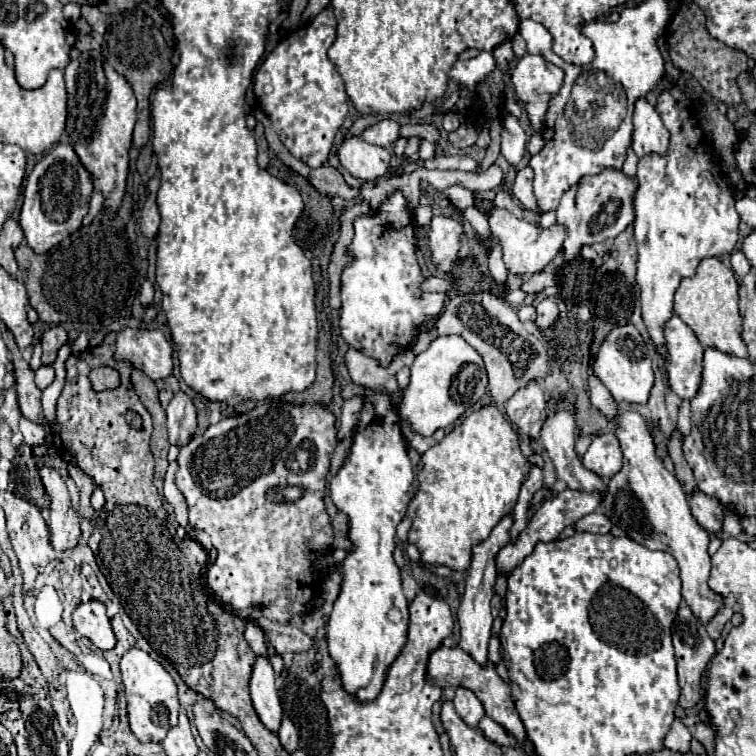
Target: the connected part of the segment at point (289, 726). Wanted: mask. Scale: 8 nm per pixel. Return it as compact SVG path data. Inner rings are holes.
M283 716L281 720L281 728L279 728L279 740L281 740L281 746L291 754L295 748L297 748L297 742L299 742L299 732L295 728L295 724L291 722L289 716Z

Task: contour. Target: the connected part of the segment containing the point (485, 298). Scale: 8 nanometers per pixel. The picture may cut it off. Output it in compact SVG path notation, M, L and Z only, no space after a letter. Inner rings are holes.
M477 292L453 296L437 318L435 328L431 332L419 332L411 350L413 354L419 354L429 346L435 336L449 334L463 336L483 356L489 376L489 394L497 406L503 406L509 396L513 396L513 392L521 388L521 384L527 384L533 378L543 378L549 370L545 348L541 346L541 342L525 330L525 326L517 318L515 308L511 308L509 302L493 294Z

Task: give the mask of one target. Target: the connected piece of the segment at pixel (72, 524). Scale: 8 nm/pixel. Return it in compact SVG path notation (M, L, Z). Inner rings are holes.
M41 468L39 470L45 492L51 500L49 504L49 544L55 550L65 550L77 544L79 540L79 516L77 512L71 508L71 500L69 500L69 492L65 482L61 480L61 476L57 474L57 470L53 468Z

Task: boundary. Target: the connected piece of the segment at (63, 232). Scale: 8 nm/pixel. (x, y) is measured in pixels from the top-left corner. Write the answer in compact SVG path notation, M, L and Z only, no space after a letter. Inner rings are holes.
M59 142L27 176L23 190L23 208L19 224L23 228L27 244L37 252L47 252L69 234L73 234L89 212L89 200L93 196L93 176L81 164L69 142Z

